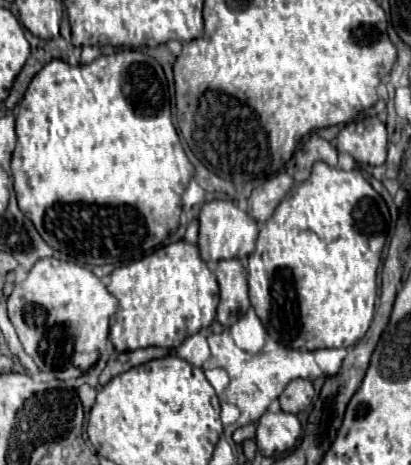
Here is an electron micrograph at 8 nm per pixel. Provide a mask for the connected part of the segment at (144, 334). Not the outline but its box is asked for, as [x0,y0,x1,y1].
[108,239,216,351]

